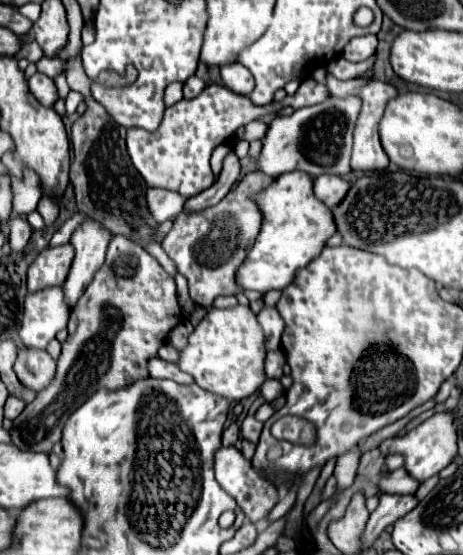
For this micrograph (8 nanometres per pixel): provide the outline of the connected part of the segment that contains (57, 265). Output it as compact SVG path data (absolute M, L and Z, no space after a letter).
M70 244L42 250L28 268L28 292L40 292L50 286L62 286L68 276L72 258L74 250Z

